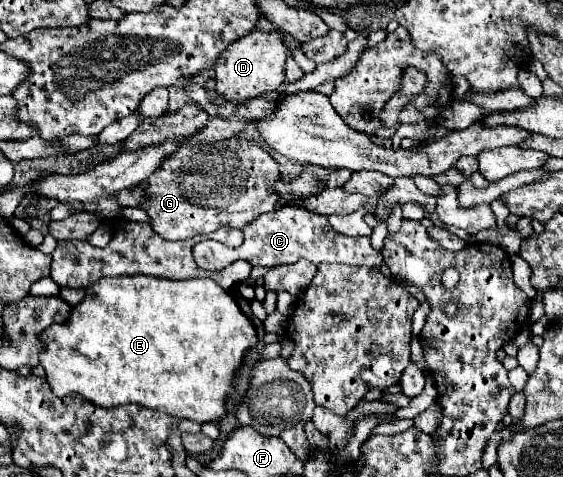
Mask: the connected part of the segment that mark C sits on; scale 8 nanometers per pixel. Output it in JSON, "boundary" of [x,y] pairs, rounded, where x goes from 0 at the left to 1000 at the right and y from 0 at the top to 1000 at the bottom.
{"boundary":[[[499,434],[481,447],[467,447],[467,455],[456,455],[446,472],[432,480],[435,505],[421,520],[403,520],[400,514],[380,505],[357,505],[343,522],[343,539],[353,551],[353,560],[371,568],[389,568],[421,543],[442,547],[449,560],[496,560],[496,556],[517,556],[531,543],[545,543],[560,556],[567,551],[613,551],[613,556],[648,556],[659,564],[670,564],[680,543],[677,530],[670,530],[655,497],[616,497],[584,472],[581,455],[549,447],[538,434]]]}

